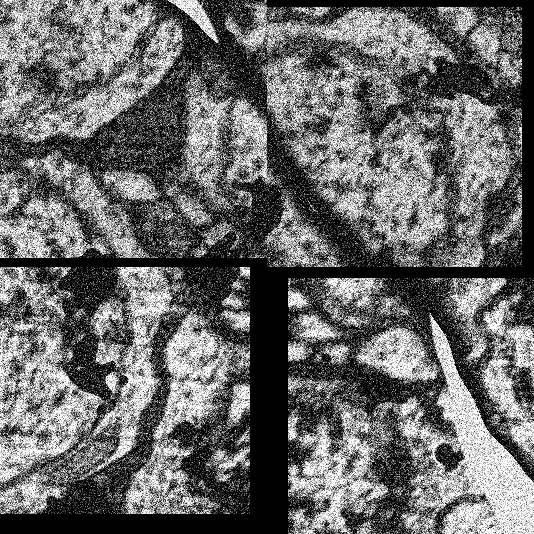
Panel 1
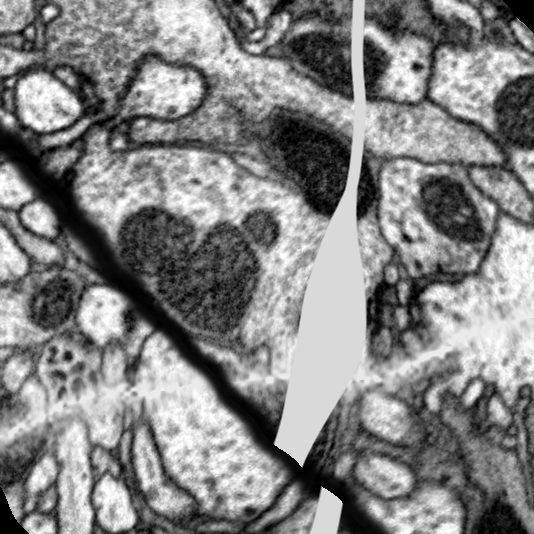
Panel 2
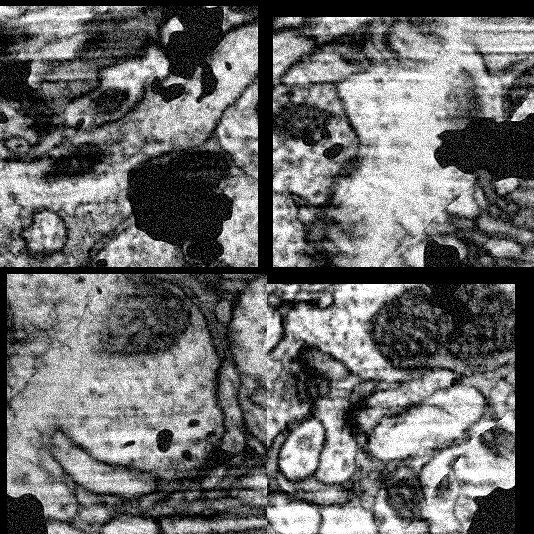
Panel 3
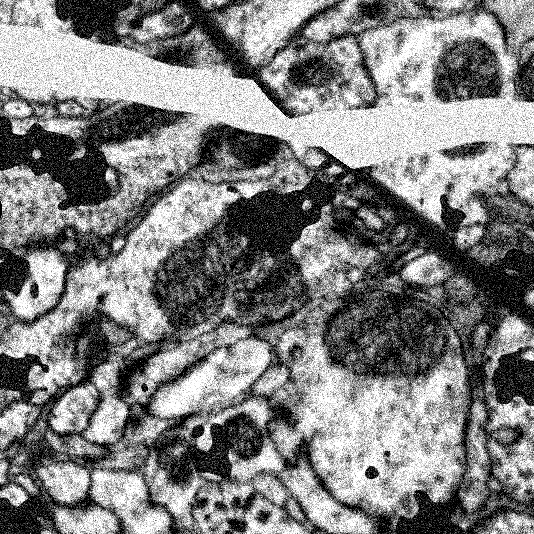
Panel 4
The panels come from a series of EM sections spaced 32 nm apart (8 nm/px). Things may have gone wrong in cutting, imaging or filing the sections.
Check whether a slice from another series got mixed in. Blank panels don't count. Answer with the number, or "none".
1

